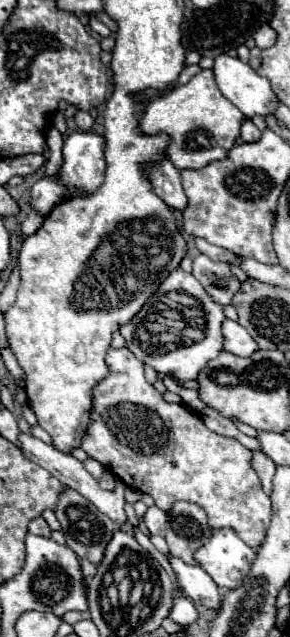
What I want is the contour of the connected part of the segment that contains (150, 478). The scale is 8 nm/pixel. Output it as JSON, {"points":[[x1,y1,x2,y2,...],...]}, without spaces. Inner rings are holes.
{"points":[[109,348,105,362,111,374,93,390,91,424,83,436,81,448,91,458,99,460,111,474,119,476,127,486,143,494,151,494,161,510,169,512,179,500,193,502,207,512,209,526,213,530,229,526,247,546,257,550,263,544,271,522,271,500,261,490,261,482,251,466,251,450,241,446,235,438,211,432,203,424,201,416,189,406,167,402,163,394,145,380,143,362,137,360,129,348]]}

